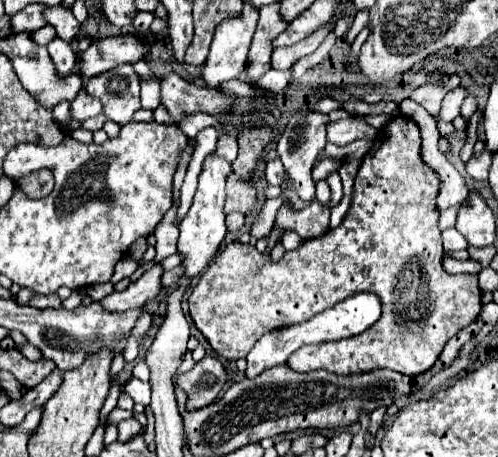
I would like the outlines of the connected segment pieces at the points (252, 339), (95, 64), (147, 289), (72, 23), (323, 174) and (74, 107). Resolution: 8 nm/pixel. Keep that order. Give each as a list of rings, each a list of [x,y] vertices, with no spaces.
[[[393,116],[391,122],[377,132],[373,148],[365,154],[359,166],[353,202],[343,222],[317,238],[303,240],[297,250],[285,252],[279,262],[271,262],[264,253],[259,253],[255,246],[248,243],[227,244],[225,250],[207,266],[189,296],[189,314],[195,326],[203,332],[219,356],[237,360],[245,358],[263,334],[291,324],[301,324],[355,292],[373,292],[383,304],[383,316],[373,328],[345,340],[307,344],[289,356],[287,366],[295,372],[329,370],[345,376],[373,372],[377,368],[389,368],[409,376],[425,372],[431,364],[435,364],[449,338],[471,324],[481,310],[477,276],[449,274],[441,266],[443,244],[437,226],[439,190],[439,174],[421,156],[421,132],[417,122],[409,116]]]
[[[119,34],[93,40],[85,52],[79,52],[77,66],[81,68],[83,80],[89,80],[119,64],[137,62],[141,58],[149,58],[149,46],[131,34]]]
[[[155,264],[151,270],[139,276],[139,280],[131,282],[127,290],[123,292],[115,290],[113,294],[99,300],[99,304],[109,312],[125,312],[125,310],[141,308],[145,302],[149,302],[161,292],[161,280],[159,280],[161,274],[163,274],[161,264]]]
[[[45,6],[43,16],[57,30],[57,36],[61,36],[63,40],[71,42],[73,36],[77,36],[79,22],[77,22],[77,18],[73,16],[73,12],[69,8],[63,8],[63,6]]]
[[[325,158],[325,160],[321,160],[315,168],[313,168],[313,172],[311,172],[311,178],[313,178],[313,182],[319,182],[319,180],[323,180],[323,178],[327,178],[331,172],[335,172],[335,170],[339,170],[339,164],[335,162],[335,160],[329,160],[329,158]]]
[[[79,90],[79,94],[75,96],[75,100],[69,102],[69,108],[71,108],[71,114],[77,118],[77,120],[87,120],[91,116],[97,116],[101,114],[101,106],[99,106],[99,100],[95,100],[93,96],[87,96],[85,90]]]

